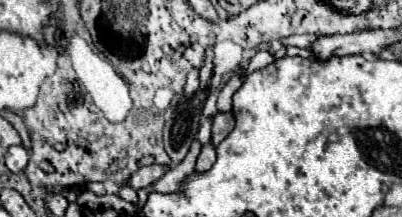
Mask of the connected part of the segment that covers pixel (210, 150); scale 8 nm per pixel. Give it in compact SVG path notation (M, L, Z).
M208 142L208 144L202 146L202 152L200 152L198 162L196 162L196 170L198 170L198 172L210 170L212 164L214 164L214 160L216 160L216 148L212 146L212 142Z

